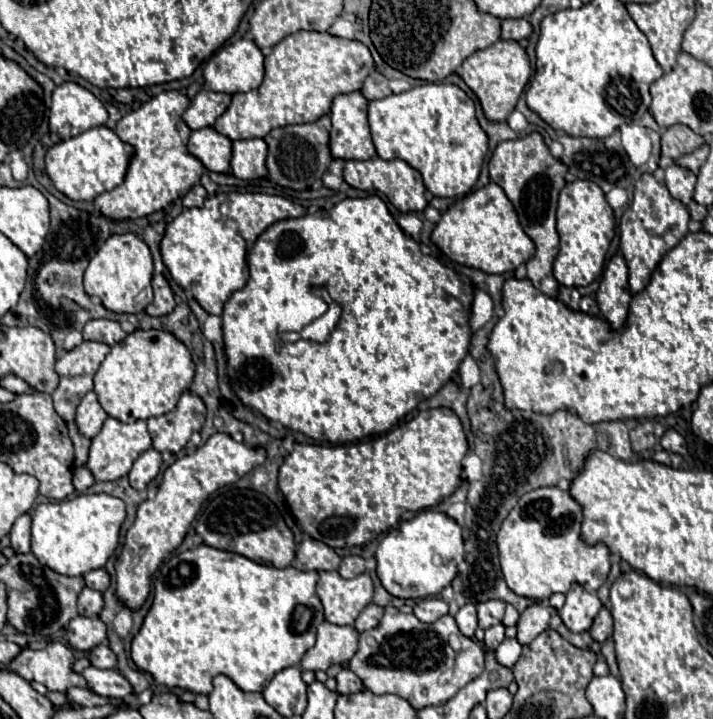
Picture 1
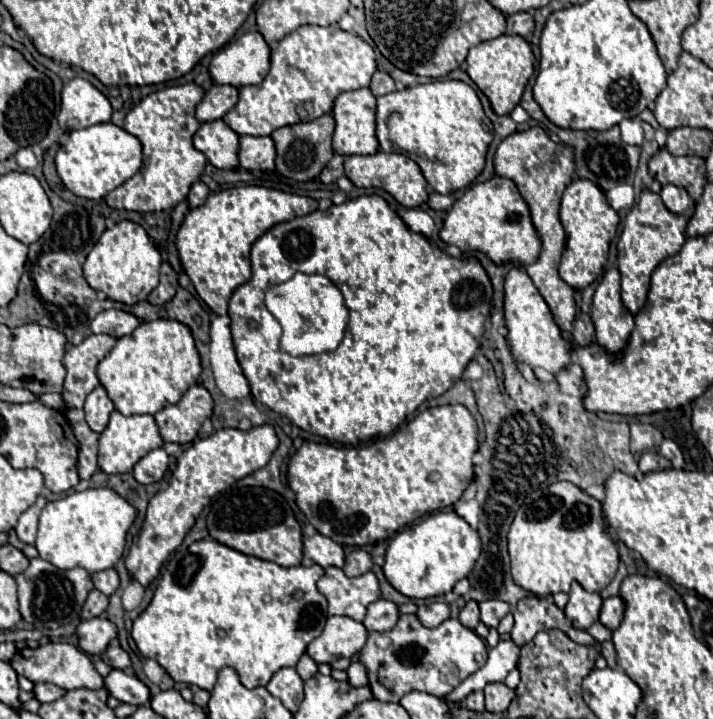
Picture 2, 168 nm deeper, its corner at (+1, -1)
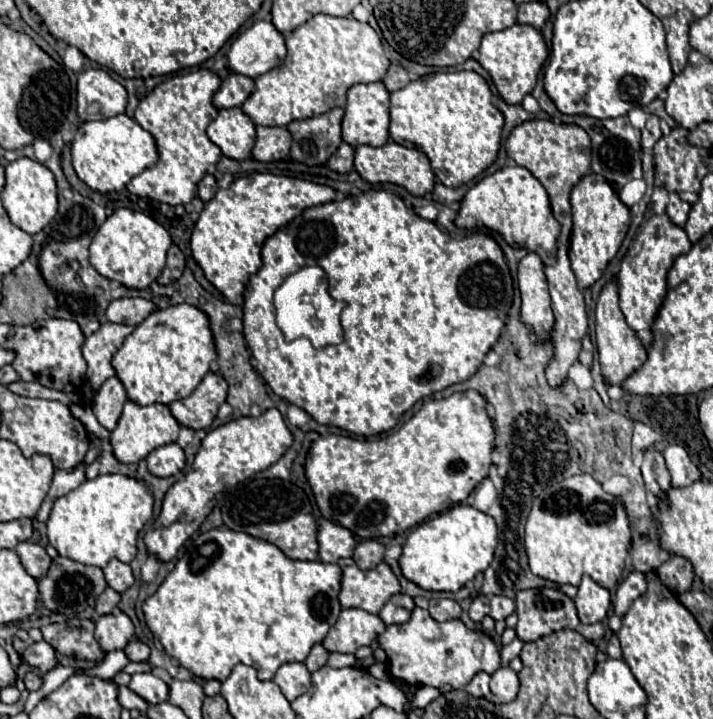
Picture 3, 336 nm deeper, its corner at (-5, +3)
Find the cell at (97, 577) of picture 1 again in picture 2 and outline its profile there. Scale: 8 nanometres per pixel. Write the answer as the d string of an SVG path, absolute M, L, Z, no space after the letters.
M113 568L95 572L95 574L91 574L91 578L93 578L95 588L97 588L99 592L103 592L105 596L111 596L111 594L119 588L119 576L117 576L117 572L115 572Z

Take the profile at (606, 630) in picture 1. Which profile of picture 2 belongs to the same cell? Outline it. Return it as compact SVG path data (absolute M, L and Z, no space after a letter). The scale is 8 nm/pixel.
M613 596L613 598L607 598L603 600L603 606L601 606L601 614L599 614L599 622L607 628L607 630L615 630L623 618L623 600L619 596Z

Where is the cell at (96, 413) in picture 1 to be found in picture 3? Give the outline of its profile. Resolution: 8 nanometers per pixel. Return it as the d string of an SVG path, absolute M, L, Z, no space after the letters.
M111 376L99 390L93 400L93 414L97 416L99 424L107 430L115 430L117 420L121 416L123 404L127 400L125 386L117 376Z

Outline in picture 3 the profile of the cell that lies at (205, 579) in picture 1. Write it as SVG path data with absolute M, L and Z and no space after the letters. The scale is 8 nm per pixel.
M219 526L219 528L211 528L209 532L201 532L197 538L193 538L189 544L187 544L187 550L185 554L177 560L175 568L167 574L167 578L161 582L161 586L157 588L157 592L153 596L149 596L145 602L143 602L143 612L145 612L145 620L147 620L147 626L161 638L161 644L165 648L165 652L173 658L179 660L179 664L187 670L191 670L197 678L205 678L205 680L219 680L223 682L235 664L243 662L247 666L253 666L257 672L259 672L259 678L261 680L271 680L277 672L277 668L285 662L303 662L311 648L319 642L323 642L325 634L329 632L329 628L335 624L339 612L341 612L341 604L339 604L339 592L341 592L341 568L337 564L327 564L327 562L319 562L319 560L313 560L313 562L307 562L307 560L291 560L287 558L277 546L265 542L265 540L259 540L255 536L249 536L245 532L235 532L235 530L229 530L227 526Z

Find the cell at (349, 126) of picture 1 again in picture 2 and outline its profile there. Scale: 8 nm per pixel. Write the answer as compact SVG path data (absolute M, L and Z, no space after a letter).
M369 88L339 94L333 118L333 150L337 154L373 154L379 150L379 142L375 138L375 96Z

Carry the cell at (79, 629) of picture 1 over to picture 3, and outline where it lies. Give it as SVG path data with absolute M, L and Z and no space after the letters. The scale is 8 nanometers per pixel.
M123 612L105 614L97 620L95 638L105 652L123 650L129 644L129 640L133 638L133 634L135 634L135 626L133 626L131 618Z

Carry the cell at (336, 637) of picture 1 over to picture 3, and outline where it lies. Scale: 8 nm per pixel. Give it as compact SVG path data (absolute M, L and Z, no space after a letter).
M345 608L325 636L323 646L329 652L353 654L357 648L369 646L385 628L387 626L379 616L369 614L361 608Z

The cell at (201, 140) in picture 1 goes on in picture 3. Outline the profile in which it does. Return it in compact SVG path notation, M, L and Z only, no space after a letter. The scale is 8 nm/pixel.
M241 108L219 110L219 116L207 128L207 136L227 158L245 160L255 144L255 124Z

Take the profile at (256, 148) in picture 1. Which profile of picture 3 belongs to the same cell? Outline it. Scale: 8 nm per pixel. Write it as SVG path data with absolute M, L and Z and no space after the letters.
M257 126L257 140L253 148L253 158L259 162L283 160L291 148L291 134L287 128Z

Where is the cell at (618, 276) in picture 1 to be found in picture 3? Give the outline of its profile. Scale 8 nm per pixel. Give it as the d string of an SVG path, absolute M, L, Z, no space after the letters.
M611 280L603 288L603 292L601 292L599 300L597 300L597 330L595 330L595 338L597 338L597 352L599 352L599 362L601 362L601 374L603 374L603 380L607 384L621 386L647 360L647 350L637 340L635 332L627 326L625 316L623 316L623 312L619 308L619 294L617 294L615 280Z

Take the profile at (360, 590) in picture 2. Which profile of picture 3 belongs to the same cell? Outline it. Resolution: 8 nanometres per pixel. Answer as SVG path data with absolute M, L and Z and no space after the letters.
M353 558L339 560L337 564L343 570L339 594L343 608L361 608L377 614L393 594L401 592L397 576L385 562L371 570L361 570Z

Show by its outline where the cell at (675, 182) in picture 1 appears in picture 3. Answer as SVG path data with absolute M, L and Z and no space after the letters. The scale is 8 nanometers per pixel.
M671 192L671 194L669 194L669 204L667 204L667 210L665 210L665 212L667 212L669 220L671 220L675 226L679 226L679 228L685 226L689 208L691 208L691 206L689 206L687 202L681 202L681 198L679 198L677 192Z

